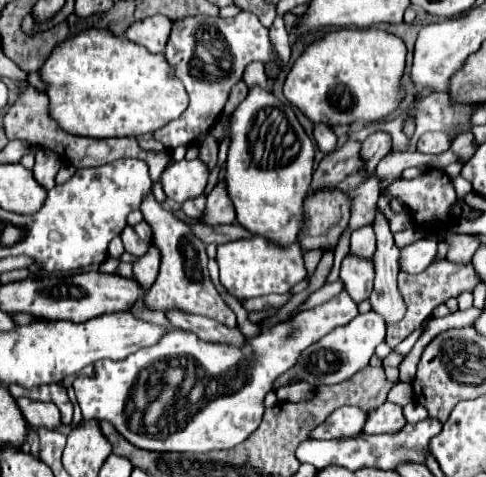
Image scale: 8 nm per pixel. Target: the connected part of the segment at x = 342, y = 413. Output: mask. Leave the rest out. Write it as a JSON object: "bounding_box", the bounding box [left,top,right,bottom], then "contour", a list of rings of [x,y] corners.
{"bounding_box":[313,407,367,439],"contour":[[[339,407],[335,409],[313,433],[315,439],[339,439],[339,437],[355,437],[363,433],[367,421],[367,413],[359,407]]]}

